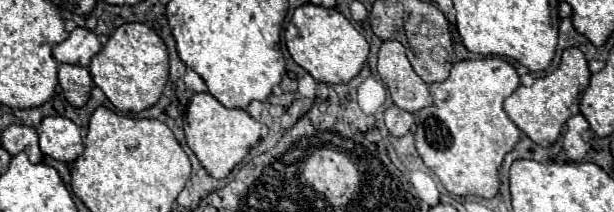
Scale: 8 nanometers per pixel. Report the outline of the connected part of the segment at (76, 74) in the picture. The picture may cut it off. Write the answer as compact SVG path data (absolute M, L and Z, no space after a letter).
M59 65L59 85L73 107L83 107L93 89L89 71L79 65Z

